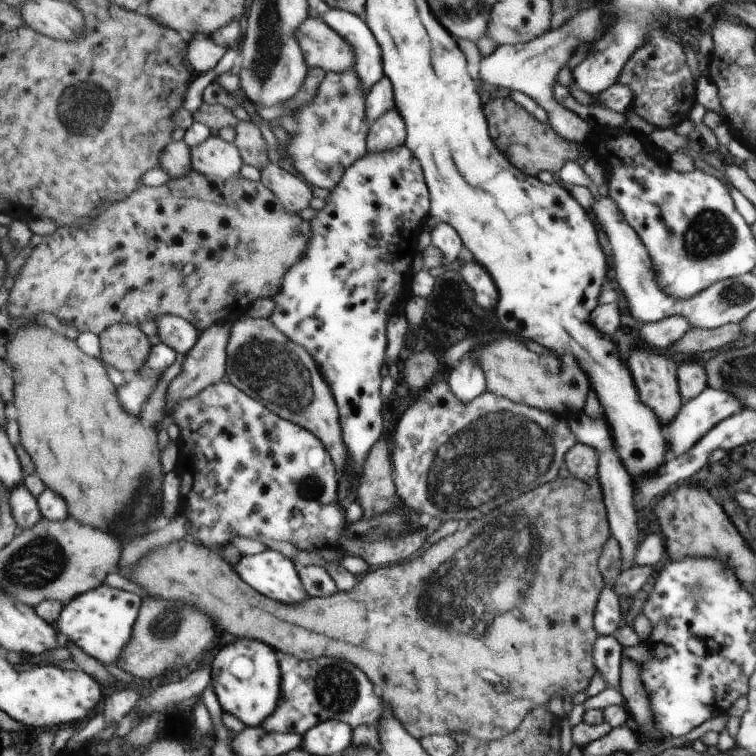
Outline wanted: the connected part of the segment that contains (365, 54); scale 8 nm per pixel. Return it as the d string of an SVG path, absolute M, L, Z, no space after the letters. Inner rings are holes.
M333 8L321 16L322 21L344 39L354 52L352 68L362 82L365 96L371 85L384 75L379 48L374 36L365 26L362 16L358 17L356 14Z

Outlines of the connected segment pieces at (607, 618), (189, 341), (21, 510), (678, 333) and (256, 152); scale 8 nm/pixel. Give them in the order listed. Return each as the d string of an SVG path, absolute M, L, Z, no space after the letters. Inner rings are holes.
M604 584L601 596L594 606L593 625L597 634L611 635L623 622L619 598L611 585Z
M159 315L154 317L155 326L161 343L166 343L177 354L185 356L186 352L195 344L199 336L199 329L195 324L177 315Z
M19 485L11 492L10 503L18 524L19 532L33 528L42 521L42 512L35 498L25 486Z
M671 315L666 316L661 321L645 323L641 336L651 348L661 350L661 348L667 348L667 346L671 347L691 327L693 326L683 316Z
M238 121L234 126L235 146L241 151L243 164L259 169L267 162L265 141L259 133L259 129L250 122Z

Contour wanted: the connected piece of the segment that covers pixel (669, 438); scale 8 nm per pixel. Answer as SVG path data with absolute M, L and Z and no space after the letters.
M705 387L695 397L684 400L684 402L678 412L675 413L675 416L663 426L666 442L669 443L668 453L671 458L685 454L720 420L734 415L742 409L742 405L736 398L733 398L733 395L709 387Z

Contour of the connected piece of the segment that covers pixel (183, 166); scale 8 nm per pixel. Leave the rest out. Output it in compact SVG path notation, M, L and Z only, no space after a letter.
M171 141L166 144L157 155L157 167L173 179L186 177L190 172L189 148L183 141Z

